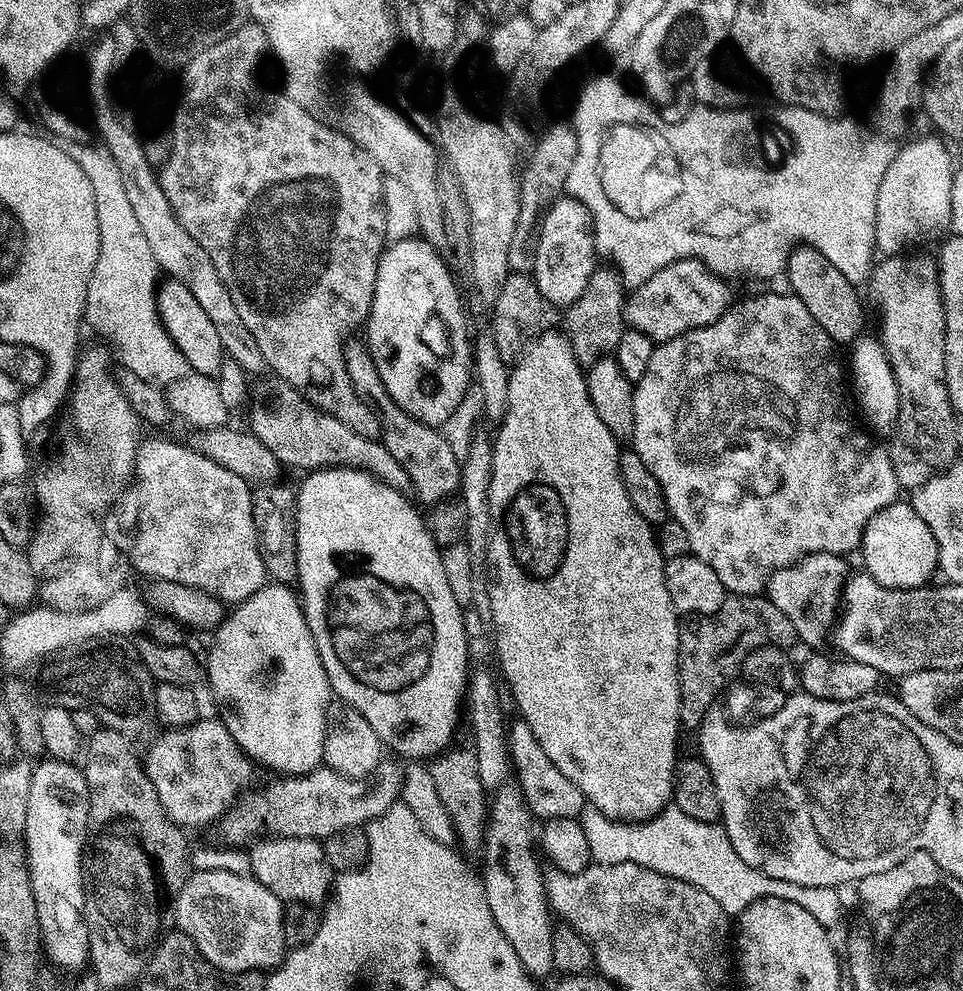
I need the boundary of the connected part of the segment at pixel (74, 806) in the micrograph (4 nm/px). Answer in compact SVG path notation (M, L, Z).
M41 759L33 767L30 778L30 803L26 809L22 843L28 853L34 906L38 906L42 952L57 964L57 969L65 968L60 969L65 973L79 973L89 967L88 924L84 920L84 849L87 835L88 783L83 771L71 760Z

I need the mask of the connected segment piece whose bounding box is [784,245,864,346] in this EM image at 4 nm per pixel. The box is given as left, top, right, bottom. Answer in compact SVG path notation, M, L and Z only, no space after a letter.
M808 245L793 247L788 255L784 276L791 286L791 293L806 306L806 310L837 345L849 345L861 335L864 312L857 287L817 248Z

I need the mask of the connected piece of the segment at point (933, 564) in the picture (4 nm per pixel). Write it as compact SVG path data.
M897 502L878 510L860 539L859 555L864 555L867 575L887 588L910 590L922 588L938 572L938 542L930 534L930 526L918 518L911 503Z

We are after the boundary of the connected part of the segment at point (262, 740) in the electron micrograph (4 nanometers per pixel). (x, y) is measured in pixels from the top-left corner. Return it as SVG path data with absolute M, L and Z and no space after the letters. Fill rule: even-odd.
M265 583L263 588L259 588L253 596L235 605L225 615L223 622L220 623L219 628L215 629L213 636L216 637L212 640L212 649L208 652L208 660L206 656L206 684L212 687L212 696L216 699L217 706L220 707L219 719L224 721L226 730L230 730L234 742L238 742L240 749L257 765L265 764L266 767L273 768L276 774L307 776L308 773L321 767L324 758L322 742L324 741L324 731L326 730L326 714L334 693L328 684L326 670L322 666L322 658L318 654L318 646L314 646L314 638L310 634L310 626L304 617L304 610L297 593L287 584Z

